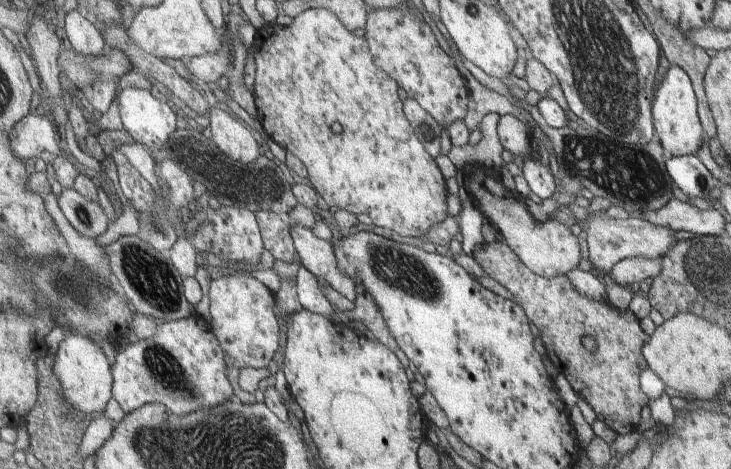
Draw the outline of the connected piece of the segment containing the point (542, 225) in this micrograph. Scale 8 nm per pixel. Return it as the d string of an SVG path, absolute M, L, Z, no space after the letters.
M478 167L475 174L471 176L470 182L472 200L481 207L488 220L502 233L507 243L532 270L543 277L552 278L558 275L568 275L572 270L578 269L582 262L582 244L570 226L566 226L555 218L546 222L538 222L532 216L526 199L510 190L502 182L497 168L489 170L485 167Z

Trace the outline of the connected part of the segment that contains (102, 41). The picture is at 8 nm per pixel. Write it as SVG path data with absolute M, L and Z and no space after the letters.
M77 7L67 15L65 30L66 43L76 48L80 54L99 56L104 46L108 45L104 33Z

